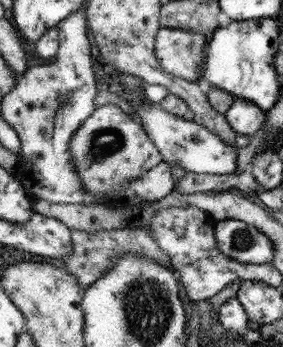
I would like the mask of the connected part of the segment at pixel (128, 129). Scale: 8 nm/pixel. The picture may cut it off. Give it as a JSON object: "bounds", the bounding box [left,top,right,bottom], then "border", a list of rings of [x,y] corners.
{"bounds":[69,105,163,196],"border":[[[117,105],[97,107],[91,117],[87,117],[81,127],[73,133],[69,150],[75,162],[75,172],[79,174],[83,188],[93,196],[115,194],[127,180],[139,178],[145,172],[163,162],[161,152],[153,144],[141,124],[125,114]]]}

